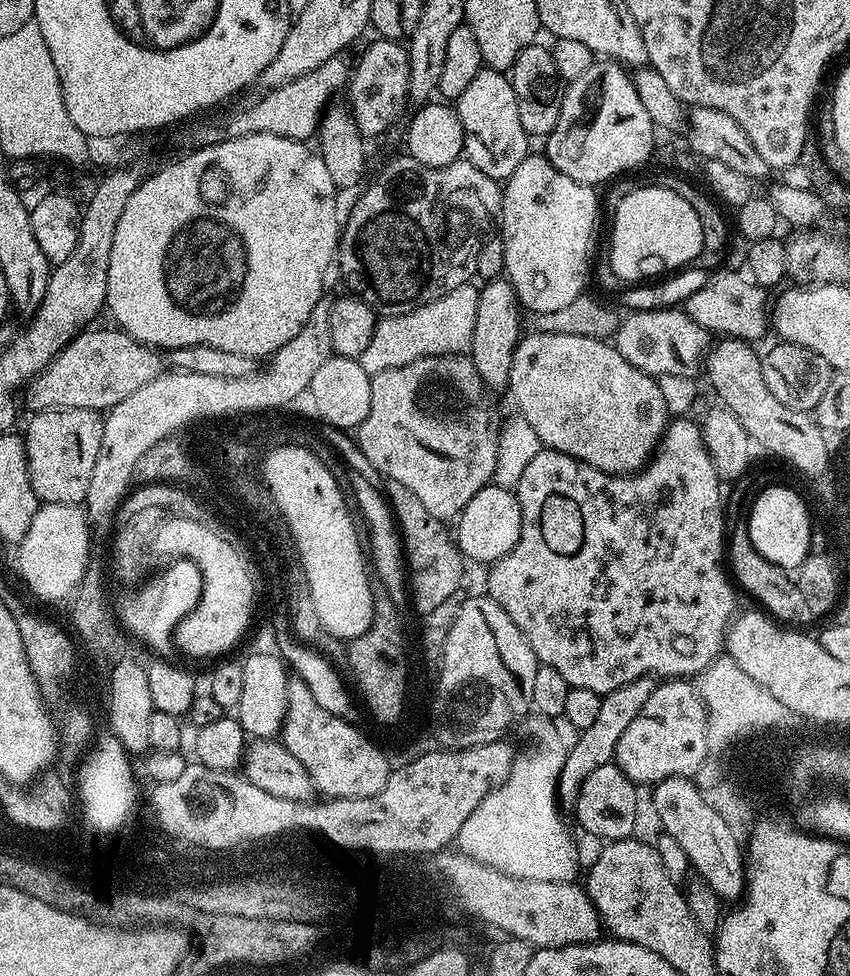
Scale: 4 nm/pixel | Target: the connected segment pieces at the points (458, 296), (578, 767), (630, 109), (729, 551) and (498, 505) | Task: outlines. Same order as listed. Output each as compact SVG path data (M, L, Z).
M469 282L458 286L458 290L450 290L450 294L434 302L426 302L406 314L377 319L374 338L370 338L370 346L366 346L358 358L362 370L374 377L382 370L394 370L418 358L467 353L472 347L474 314L478 314L480 297L480 288L474 285Z
M643 676L603 697L602 707L598 709L596 720L592 725L583 728L577 735L580 737L565 751L556 787L556 799L565 809L575 809L578 790L582 790L582 782L586 782L586 778L590 778L593 770L598 770L598 766L603 764L613 763L618 738L622 738L626 726L630 726L630 722L634 722L634 718L638 718L642 706L646 706L646 698L650 698L656 685L657 681L653 677Z
M607 58L597 59L582 74L582 78L571 81L563 89L564 101L562 110L558 114L558 122L554 130L546 138L546 155L562 174L574 178L583 184L600 186L603 180L611 181L613 178L623 177L628 174L631 168L636 168L639 164L651 161L654 156L654 149L657 147L658 129L652 123L650 114L646 114L646 109L642 106L642 101L638 98L638 90L634 90L634 82L629 69L625 65Z
M736 500L733 504L731 501L727 505L726 528L730 533L726 540L726 560L730 565L730 572L735 583L741 589L744 587L761 604L757 605L769 617L775 618L788 626L804 626L804 623L811 621L813 616L809 607L806 606L806 602L803 601L797 581L785 569L780 568L766 558L762 558L762 554L758 554L754 542L750 542L748 512L746 511L746 504L743 504L742 501Z
M491 483L478 490L478 494L474 494L474 498L470 498L470 502L460 512L454 524L454 539L460 547L461 556L469 561L477 560L483 566L491 566L514 550L521 530L522 510L516 501L515 491Z

